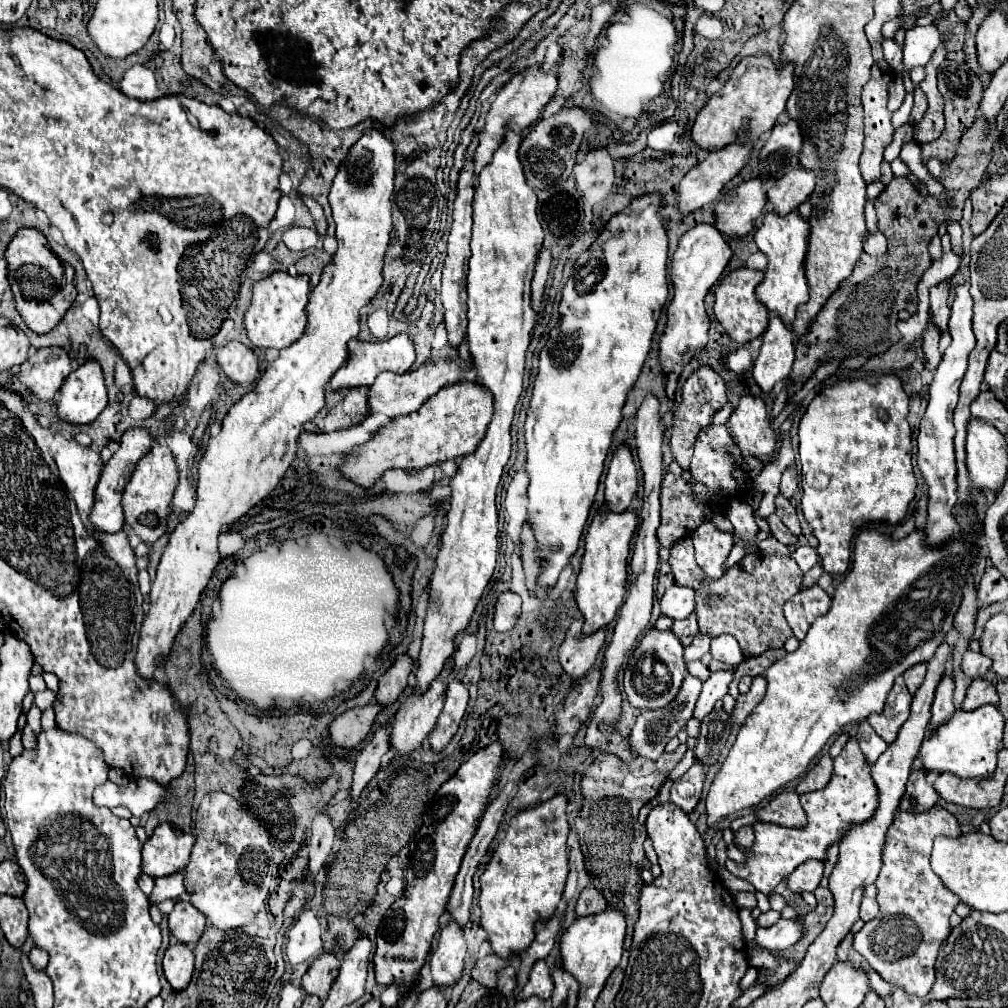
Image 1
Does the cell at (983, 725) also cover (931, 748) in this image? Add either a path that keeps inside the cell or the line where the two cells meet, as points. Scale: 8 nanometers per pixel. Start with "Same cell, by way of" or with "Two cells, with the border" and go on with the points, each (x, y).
Same cell, by way of (958, 741)

